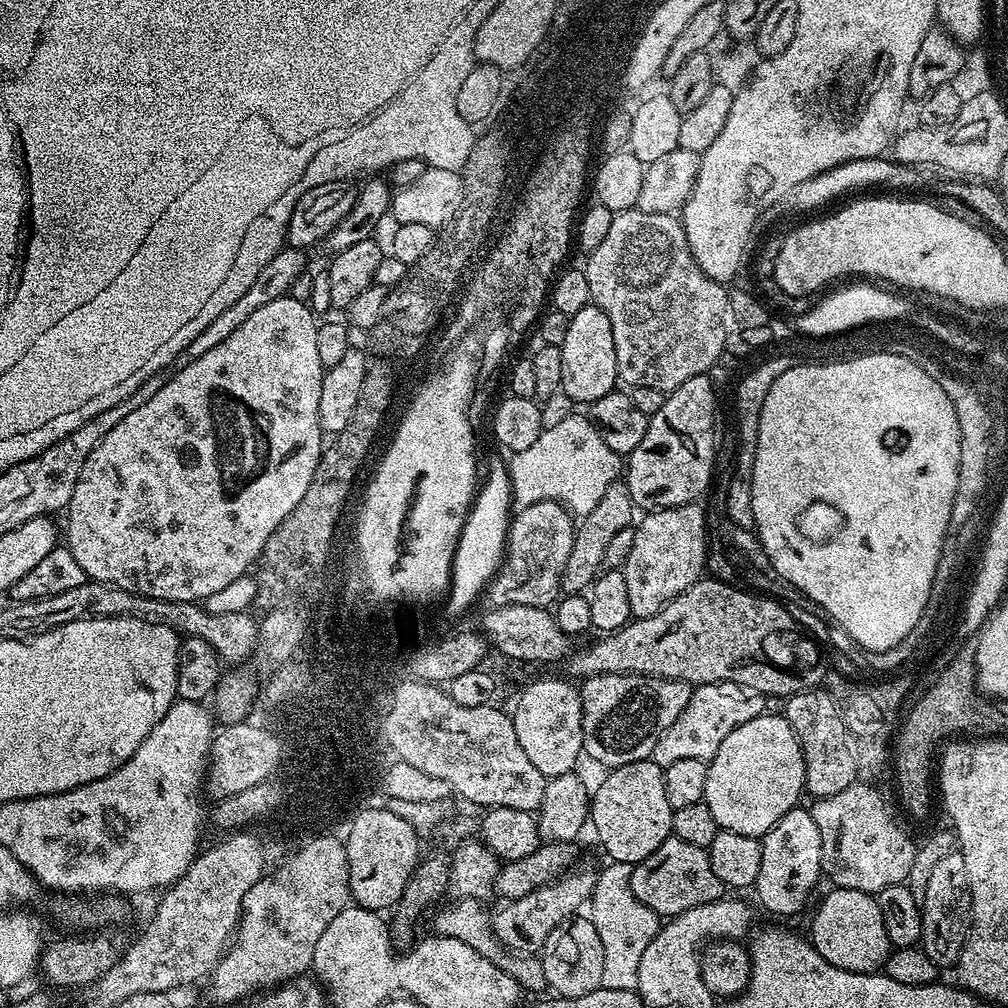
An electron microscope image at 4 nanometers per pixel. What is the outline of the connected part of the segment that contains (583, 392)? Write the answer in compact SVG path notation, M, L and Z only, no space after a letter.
M589 302L578 314L568 317L566 338L562 339L559 346L562 354L562 391L569 396L573 405L587 406L598 402L606 394L610 394L618 384L618 358L614 354L614 330L610 330L610 318L597 304Z

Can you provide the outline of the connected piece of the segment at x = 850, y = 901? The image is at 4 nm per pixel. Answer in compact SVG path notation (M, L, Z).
M833 887L832 892L824 896L824 901L816 908L812 916L812 933L810 939L813 946L834 966L851 972L879 973L888 960L889 952L893 951L888 935L886 934L886 922L882 922L882 910L878 910L878 902L875 895L862 890L846 890L845 888Z

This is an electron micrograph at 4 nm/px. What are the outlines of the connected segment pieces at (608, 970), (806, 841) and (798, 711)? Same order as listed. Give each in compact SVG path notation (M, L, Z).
M611 861L596 875L595 888L588 903L588 919L601 939L603 950L602 984L604 988L619 987L618 970L622 979L628 981L636 975L638 963L646 946L656 937L660 929L660 917L648 904L633 894L630 863Z
M807 807L791 808L769 832L760 840L762 846L762 867L758 870L758 878L754 885L754 893L760 904L768 912L776 916L792 916L804 908L804 903L812 896L816 883L822 880L822 838L818 834L818 825L814 822L811 811Z
M825 690L799 692L787 697L784 719L794 730L804 755L804 787L812 798L838 794L846 786L857 783L856 761L846 739L844 716L834 704L832 694Z

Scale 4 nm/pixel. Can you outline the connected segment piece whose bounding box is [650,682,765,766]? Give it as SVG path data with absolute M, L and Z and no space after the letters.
M734 682L695 685L690 702L686 702L686 710L682 710L682 714L678 714L678 718L674 718L672 725L660 735L650 759L661 766L678 762L681 758L698 758L705 762L712 760L714 754L718 754L718 746L722 746L722 742L726 742L726 737L734 734L738 726L746 726L746 722L765 715L764 697L754 690L754 686Z

